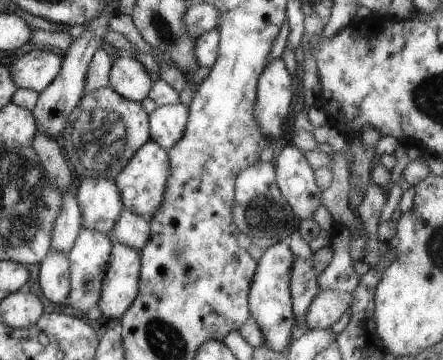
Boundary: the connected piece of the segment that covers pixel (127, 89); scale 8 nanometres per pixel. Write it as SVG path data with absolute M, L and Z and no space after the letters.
M122 57L111 65L108 86L126 99L141 102L149 96L153 83L140 62L131 57Z

